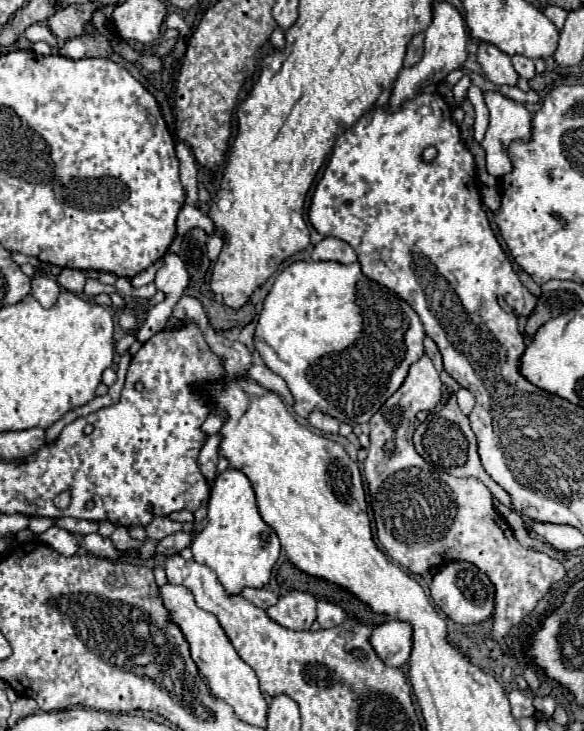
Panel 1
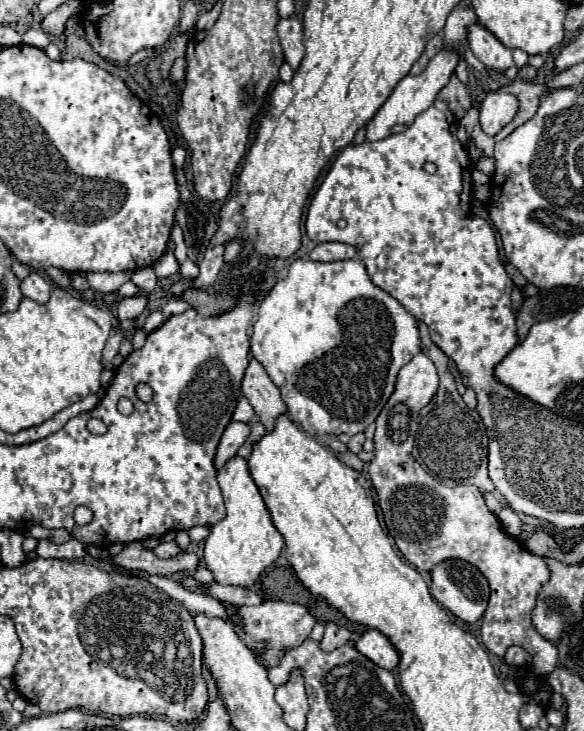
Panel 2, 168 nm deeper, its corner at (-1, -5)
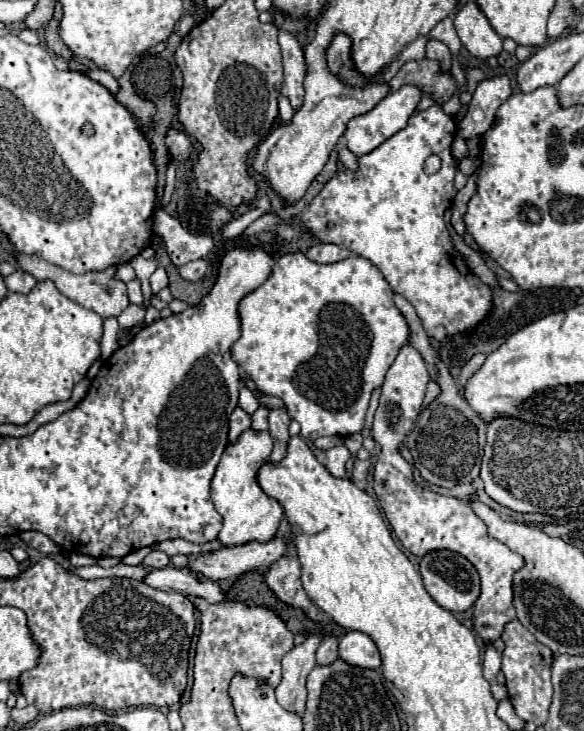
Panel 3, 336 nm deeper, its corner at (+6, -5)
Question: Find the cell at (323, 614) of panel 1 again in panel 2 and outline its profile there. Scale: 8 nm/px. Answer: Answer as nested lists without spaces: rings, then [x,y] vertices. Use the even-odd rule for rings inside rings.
[[[326,622],[326,632],[324,632],[324,638],[322,638],[322,648],[324,650],[332,650],[332,648],[338,648],[340,644],[344,644],[346,640],[350,640],[350,632],[334,622]]]

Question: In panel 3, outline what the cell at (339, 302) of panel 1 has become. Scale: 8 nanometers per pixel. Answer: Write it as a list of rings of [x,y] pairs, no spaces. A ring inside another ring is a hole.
[[[291,252],[291,254],[283,254],[277,264],[273,274],[267,278],[265,284],[261,284],[257,290],[249,292],[241,302],[239,302],[239,320],[241,320],[241,338],[231,346],[231,356],[233,360],[245,370],[245,374],[255,382],[255,386],[271,396],[281,398],[287,404],[287,412],[291,414],[293,420],[297,420],[301,424],[301,436],[307,440],[315,440],[319,436],[349,436],[355,432],[363,430],[365,424],[365,412],[369,408],[369,398],[371,392],[375,388],[379,388],[383,384],[383,378],[389,370],[389,366],[393,364],[399,348],[403,344],[407,344],[409,338],[409,326],[407,320],[401,316],[401,312],[397,312],[397,306],[393,304],[393,290],[387,284],[385,276],[379,272],[379,268],[369,262],[363,256],[349,256],[347,260],[341,260],[337,264],[317,264],[313,260],[309,260],[303,252]]]

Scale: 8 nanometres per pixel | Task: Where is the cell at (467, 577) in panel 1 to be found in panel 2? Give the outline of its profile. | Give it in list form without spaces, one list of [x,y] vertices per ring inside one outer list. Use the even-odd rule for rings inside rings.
[[[444,560],[432,570],[430,594],[436,602],[448,608],[456,618],[460,618],[466,624],[474,624],[486,612],[488,598],[490,598],[490,586],[488,586],[488,580],[482,576],[482,572],[476,566],[464,560]]]

